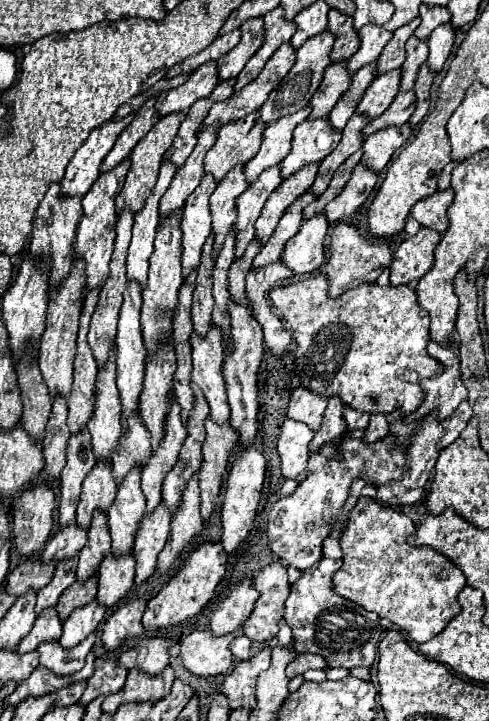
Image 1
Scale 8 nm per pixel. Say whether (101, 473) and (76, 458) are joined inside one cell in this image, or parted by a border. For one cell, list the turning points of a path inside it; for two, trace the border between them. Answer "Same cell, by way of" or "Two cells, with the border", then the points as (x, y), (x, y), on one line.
Two cells, with the border (76, 522), (76, 510), (82, 493), (82, 484), (89, 471), (96, 465), (96, 460)

